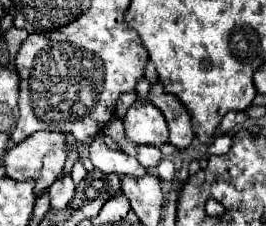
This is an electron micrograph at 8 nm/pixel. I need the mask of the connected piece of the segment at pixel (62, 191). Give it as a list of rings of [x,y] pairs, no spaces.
[[[63,174],[51,188],[49,188],[49,198],[51,198],[51,208],[53,210],[63,210],[67,204],[73,200],[73,190],[75,184],[71,180],[71,174]]]

